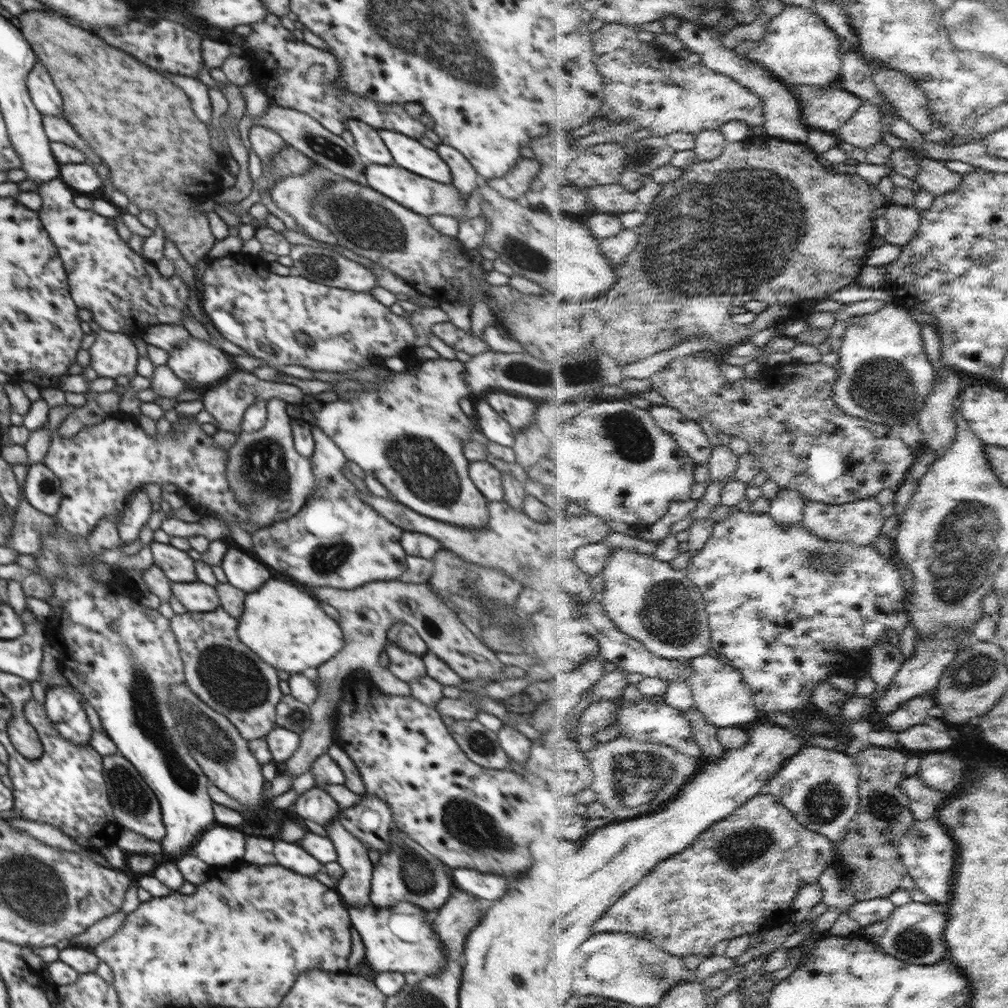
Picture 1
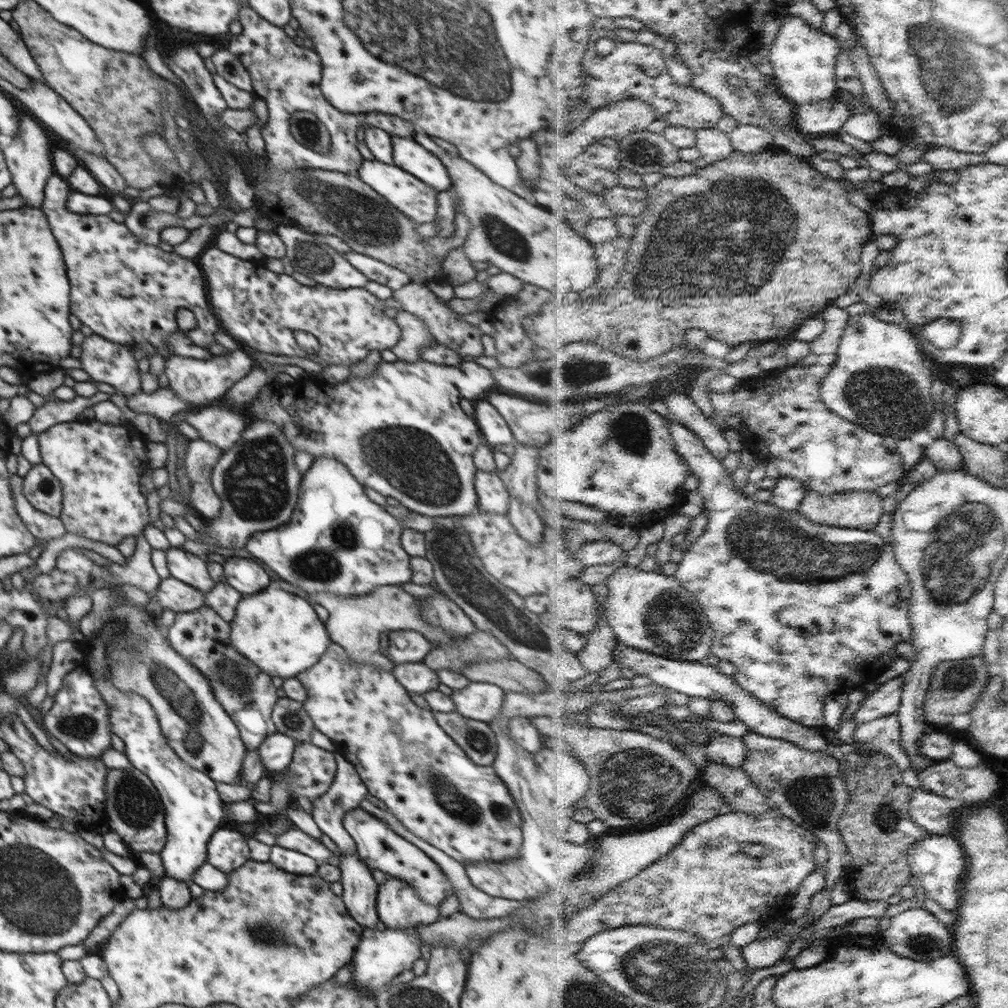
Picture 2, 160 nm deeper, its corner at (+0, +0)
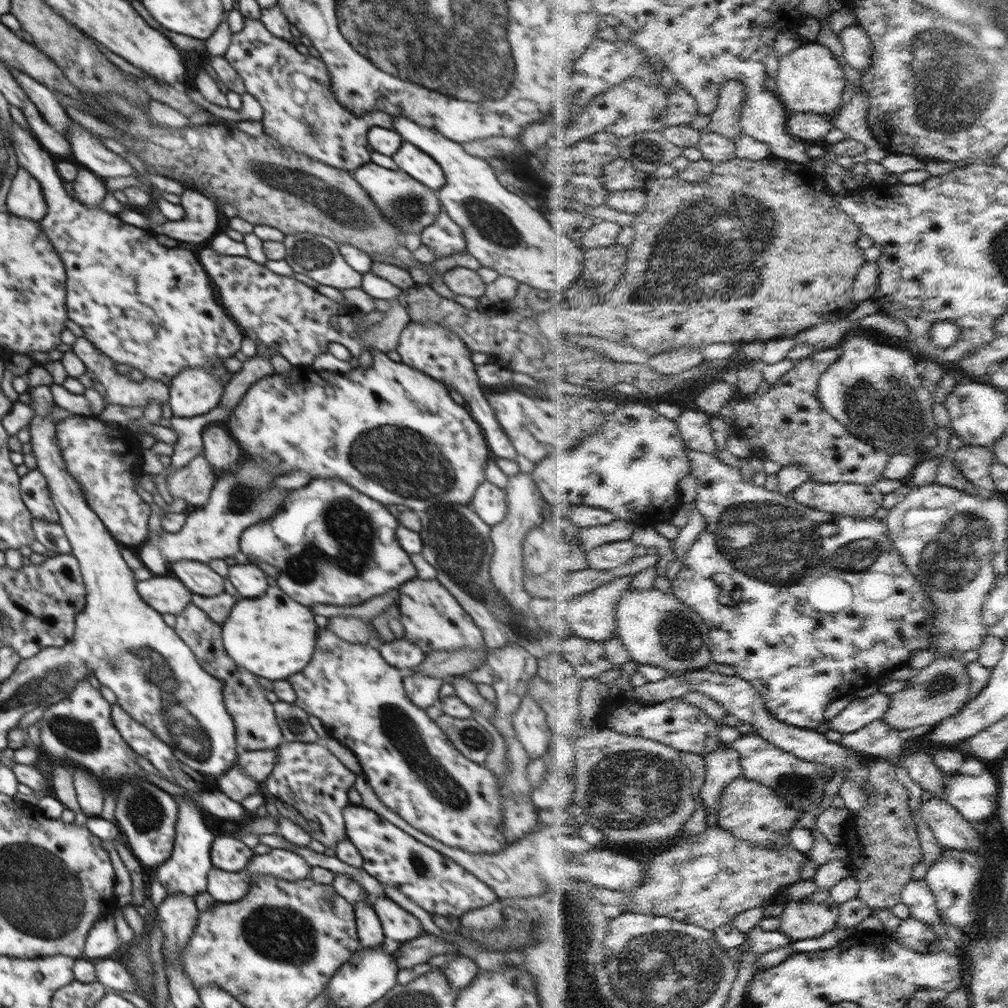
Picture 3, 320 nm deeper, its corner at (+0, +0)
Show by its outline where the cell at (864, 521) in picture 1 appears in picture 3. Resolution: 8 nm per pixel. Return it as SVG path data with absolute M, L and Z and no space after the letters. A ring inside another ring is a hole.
M810 479L793 494L800 504L813 509L866 518L884 506L883 490L877 484L823 483Z

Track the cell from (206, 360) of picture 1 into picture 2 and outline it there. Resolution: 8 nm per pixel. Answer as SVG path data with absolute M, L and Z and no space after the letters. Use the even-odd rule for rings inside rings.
M243 347L230 351L226 355L212 356L212 359L194 359L179 355L170 356L166 360L165 374L171 390L186 403L188 410L212 405L227 393L236 382L245 378L255 367L257 361Z

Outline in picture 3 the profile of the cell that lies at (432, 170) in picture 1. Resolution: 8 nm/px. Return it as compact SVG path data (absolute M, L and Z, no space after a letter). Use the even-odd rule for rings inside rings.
M404 142L396 154L391 156L400 170L434 191L444 186L445 174L442 167L423 150Z

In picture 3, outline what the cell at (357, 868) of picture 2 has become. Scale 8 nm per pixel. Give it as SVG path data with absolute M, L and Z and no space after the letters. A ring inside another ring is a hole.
M363 900L363 902L357 902L353 909L361 948L381 946L385 934L373 904L368 900Z

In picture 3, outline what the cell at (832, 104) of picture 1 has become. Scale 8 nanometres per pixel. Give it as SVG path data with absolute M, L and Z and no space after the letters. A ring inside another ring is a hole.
M817 112L792 113L789 126L798 139L812 141L826 138L836 128L836 116Z

